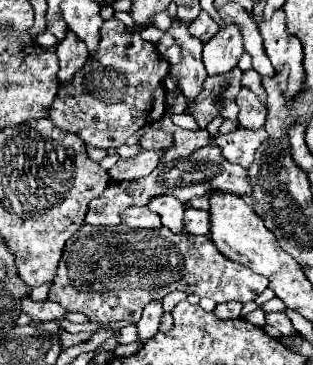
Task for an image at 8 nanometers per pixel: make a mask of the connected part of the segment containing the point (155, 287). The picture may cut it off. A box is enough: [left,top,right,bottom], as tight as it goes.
[48,223,266,323]

